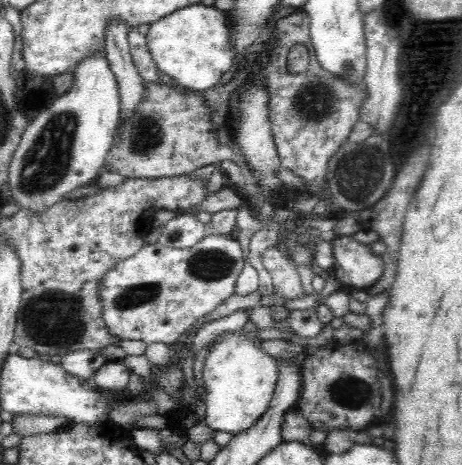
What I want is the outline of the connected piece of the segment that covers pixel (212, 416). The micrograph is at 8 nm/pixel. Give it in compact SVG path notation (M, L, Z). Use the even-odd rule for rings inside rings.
M225 332L216 337L203 367L206 387L205 423L215 432L224 431L236 436L260 421L268 410L277 382L277 360L257 347L258 340L238 332Z

